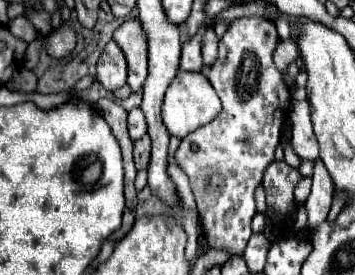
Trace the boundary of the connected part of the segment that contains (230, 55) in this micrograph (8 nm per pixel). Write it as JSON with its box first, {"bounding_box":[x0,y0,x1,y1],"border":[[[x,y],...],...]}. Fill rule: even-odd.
{"bounding_box":[175,17,291,253],"border":[[[265,17],[237,19],[227,27],[219,39],[219,55],[207,73],[207,79],[223,103],[223,111],[211,123],[187,135],[175,155],[179,167],[189,177],[209,249],[239,253],[253,233],[251,221],[257,213],[255,189],[263,181],[263,171],[275,159],[285,107],[291,101],[291,91],[273,63],[277,43],[275,23]],[[249,71],[257,75],[257,89],[253,91],[245,91]]]}

